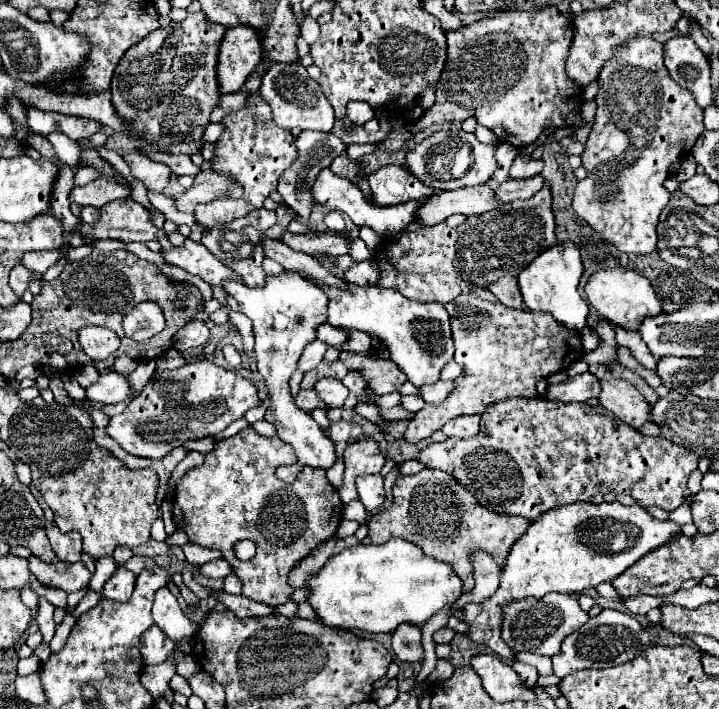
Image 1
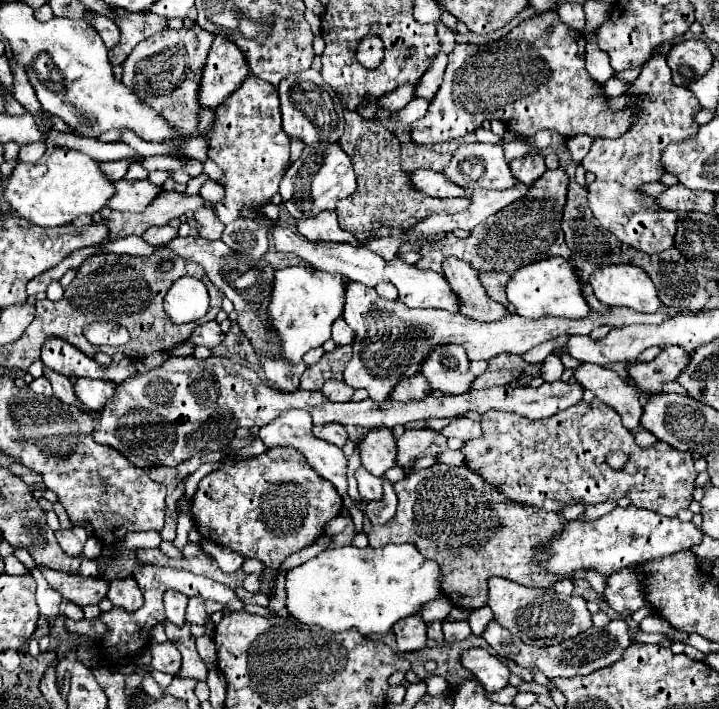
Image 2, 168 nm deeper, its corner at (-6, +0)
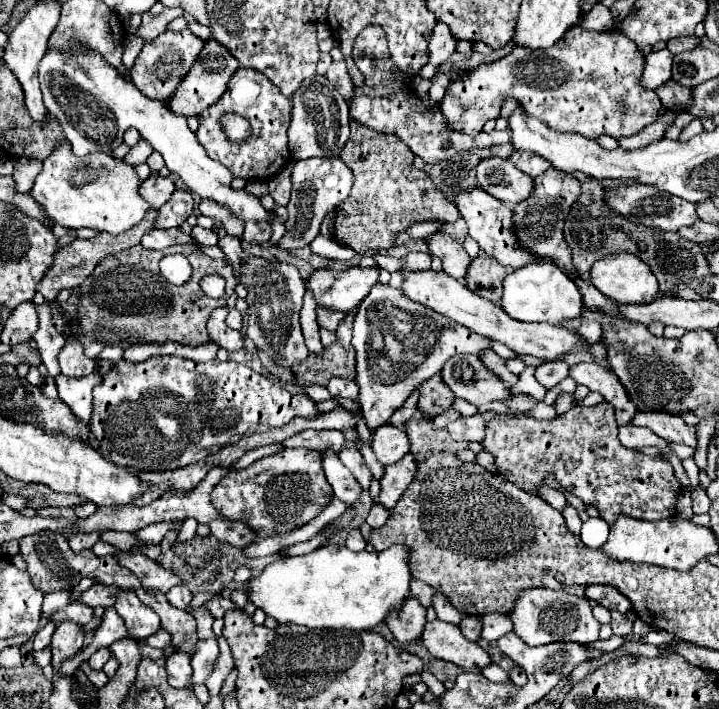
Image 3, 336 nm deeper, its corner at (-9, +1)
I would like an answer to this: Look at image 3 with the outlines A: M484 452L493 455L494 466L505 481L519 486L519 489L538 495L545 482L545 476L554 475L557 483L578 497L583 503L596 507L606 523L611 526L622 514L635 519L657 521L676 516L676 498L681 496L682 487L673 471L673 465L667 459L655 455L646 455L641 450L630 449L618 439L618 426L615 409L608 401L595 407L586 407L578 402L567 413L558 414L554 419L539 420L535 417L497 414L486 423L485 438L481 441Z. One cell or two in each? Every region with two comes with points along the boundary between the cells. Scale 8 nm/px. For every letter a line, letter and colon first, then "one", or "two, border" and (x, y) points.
A: one

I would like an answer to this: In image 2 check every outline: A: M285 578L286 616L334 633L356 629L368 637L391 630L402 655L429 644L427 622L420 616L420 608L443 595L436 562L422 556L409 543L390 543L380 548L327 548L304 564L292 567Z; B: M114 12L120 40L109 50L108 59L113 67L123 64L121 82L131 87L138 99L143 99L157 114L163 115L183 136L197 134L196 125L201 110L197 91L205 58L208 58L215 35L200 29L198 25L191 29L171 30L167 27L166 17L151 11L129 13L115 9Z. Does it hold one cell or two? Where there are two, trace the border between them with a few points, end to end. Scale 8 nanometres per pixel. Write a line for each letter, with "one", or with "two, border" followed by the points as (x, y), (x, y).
A: two, border (419, 613), (411, 613), (402, 617), (391, 629)
B: two, border (167, 27), (143, 39), (130, 52), (123, 63)

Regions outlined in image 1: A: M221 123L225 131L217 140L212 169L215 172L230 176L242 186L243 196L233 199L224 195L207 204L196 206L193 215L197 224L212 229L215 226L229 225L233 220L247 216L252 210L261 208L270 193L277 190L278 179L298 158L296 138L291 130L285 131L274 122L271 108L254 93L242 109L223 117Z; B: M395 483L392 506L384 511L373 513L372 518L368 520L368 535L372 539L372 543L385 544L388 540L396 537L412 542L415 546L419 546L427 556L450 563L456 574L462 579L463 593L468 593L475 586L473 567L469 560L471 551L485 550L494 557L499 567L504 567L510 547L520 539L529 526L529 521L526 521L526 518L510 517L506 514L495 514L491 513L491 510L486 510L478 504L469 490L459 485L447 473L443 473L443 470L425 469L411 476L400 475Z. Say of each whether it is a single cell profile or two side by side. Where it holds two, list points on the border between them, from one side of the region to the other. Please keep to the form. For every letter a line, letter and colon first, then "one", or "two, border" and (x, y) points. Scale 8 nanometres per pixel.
A: one
B: one

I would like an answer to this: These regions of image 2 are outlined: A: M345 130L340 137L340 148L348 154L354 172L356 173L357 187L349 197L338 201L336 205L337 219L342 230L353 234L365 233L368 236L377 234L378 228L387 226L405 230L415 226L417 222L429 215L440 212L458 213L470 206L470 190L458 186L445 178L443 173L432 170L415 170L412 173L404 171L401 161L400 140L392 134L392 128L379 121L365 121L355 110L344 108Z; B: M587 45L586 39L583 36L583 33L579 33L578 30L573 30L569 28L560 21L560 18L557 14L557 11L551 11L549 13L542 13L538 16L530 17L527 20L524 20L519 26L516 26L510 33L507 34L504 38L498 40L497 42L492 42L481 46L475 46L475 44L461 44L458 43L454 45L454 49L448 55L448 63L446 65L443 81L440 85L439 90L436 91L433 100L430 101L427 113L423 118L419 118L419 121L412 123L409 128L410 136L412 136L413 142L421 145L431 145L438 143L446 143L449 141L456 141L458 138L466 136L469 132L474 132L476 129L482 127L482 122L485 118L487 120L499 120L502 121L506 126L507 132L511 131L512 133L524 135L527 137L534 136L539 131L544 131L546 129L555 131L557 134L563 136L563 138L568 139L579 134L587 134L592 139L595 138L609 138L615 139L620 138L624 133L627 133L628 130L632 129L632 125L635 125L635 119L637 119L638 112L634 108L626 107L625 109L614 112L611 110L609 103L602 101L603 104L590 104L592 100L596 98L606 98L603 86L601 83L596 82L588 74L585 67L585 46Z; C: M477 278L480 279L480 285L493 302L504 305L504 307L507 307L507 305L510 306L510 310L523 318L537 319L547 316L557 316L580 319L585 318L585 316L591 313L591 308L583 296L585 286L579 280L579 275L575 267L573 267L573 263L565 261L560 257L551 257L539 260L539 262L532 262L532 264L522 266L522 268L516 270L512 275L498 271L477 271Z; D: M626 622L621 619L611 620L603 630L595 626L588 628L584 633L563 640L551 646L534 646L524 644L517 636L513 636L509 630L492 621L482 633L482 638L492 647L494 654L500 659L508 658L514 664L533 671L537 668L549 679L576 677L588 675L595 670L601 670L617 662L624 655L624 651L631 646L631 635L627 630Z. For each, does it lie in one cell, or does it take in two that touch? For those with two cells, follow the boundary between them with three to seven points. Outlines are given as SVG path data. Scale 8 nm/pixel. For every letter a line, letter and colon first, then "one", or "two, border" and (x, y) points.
A: two, border (410, 173), (411, 183), (424, 193), (441, 198), (469, 197)
B: one
C: two, border (510, 274), (504, 288), (509, 305)
D: one

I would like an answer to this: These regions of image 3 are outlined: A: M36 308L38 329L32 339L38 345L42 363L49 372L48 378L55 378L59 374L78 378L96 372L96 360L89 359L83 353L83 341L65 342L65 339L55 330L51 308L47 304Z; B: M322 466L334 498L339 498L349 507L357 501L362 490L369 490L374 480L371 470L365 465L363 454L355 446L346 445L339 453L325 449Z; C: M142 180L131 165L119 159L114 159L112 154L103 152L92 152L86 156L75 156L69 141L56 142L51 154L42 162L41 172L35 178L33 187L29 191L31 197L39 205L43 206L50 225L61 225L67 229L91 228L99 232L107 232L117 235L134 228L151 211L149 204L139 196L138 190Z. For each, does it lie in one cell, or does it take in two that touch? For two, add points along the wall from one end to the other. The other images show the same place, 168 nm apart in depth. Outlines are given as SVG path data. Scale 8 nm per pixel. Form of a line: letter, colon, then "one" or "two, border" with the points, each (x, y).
A: two, border (66, 342), (59, 353), (60, 373)
B: two, border (338, 453), (338, 459), (362, 489)
C: one

